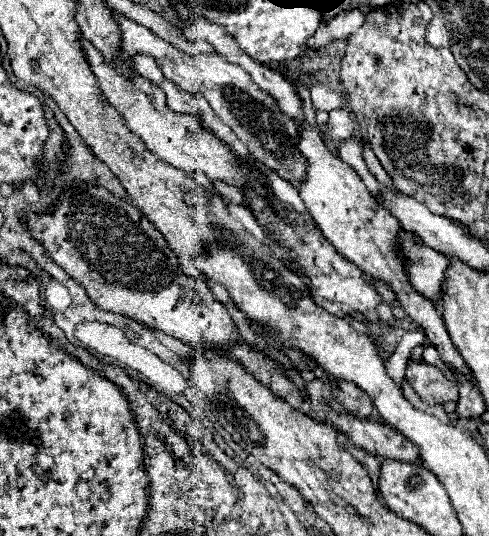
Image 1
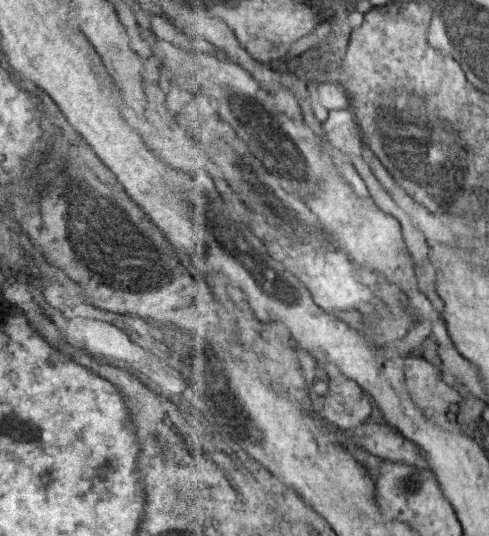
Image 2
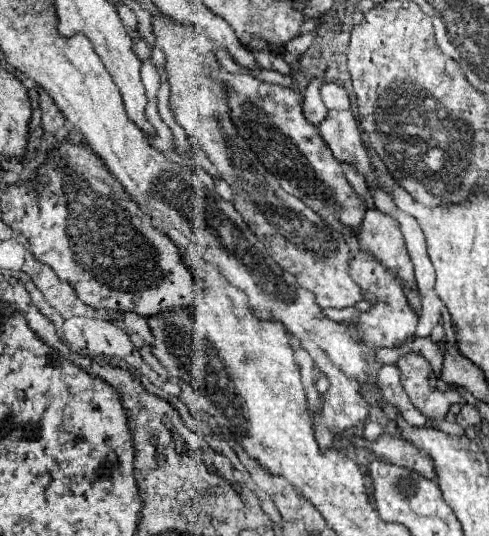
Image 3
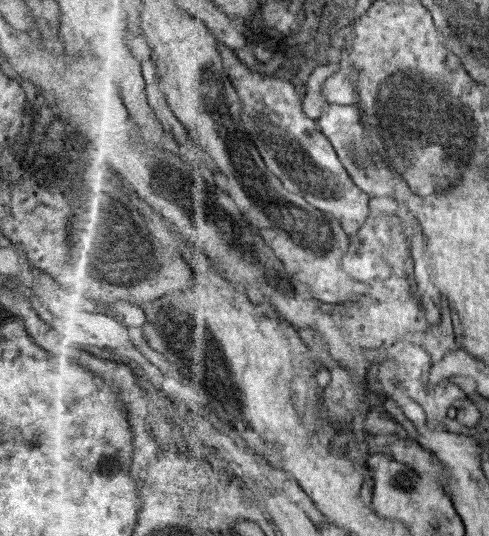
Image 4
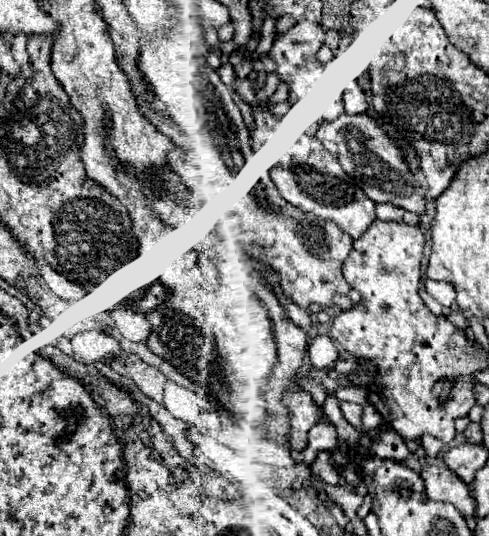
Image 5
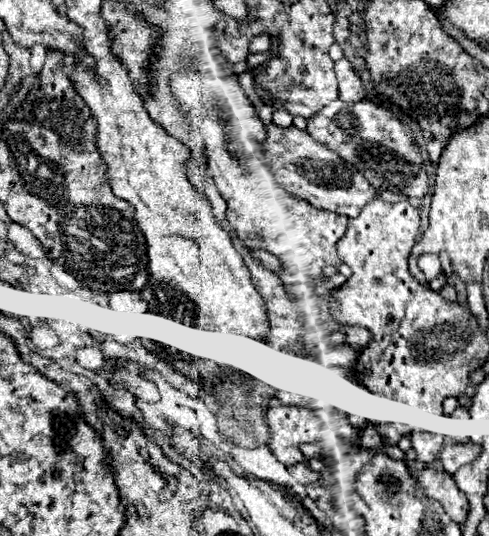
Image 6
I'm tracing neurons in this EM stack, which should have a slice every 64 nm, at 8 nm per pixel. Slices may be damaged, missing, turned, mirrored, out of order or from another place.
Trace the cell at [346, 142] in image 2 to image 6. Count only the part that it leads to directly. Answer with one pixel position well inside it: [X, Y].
[366, 135]

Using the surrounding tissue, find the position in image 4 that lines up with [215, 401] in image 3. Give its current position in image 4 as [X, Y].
[216, 396]

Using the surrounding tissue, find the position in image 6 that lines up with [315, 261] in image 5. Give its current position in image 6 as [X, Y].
[311, 239]

